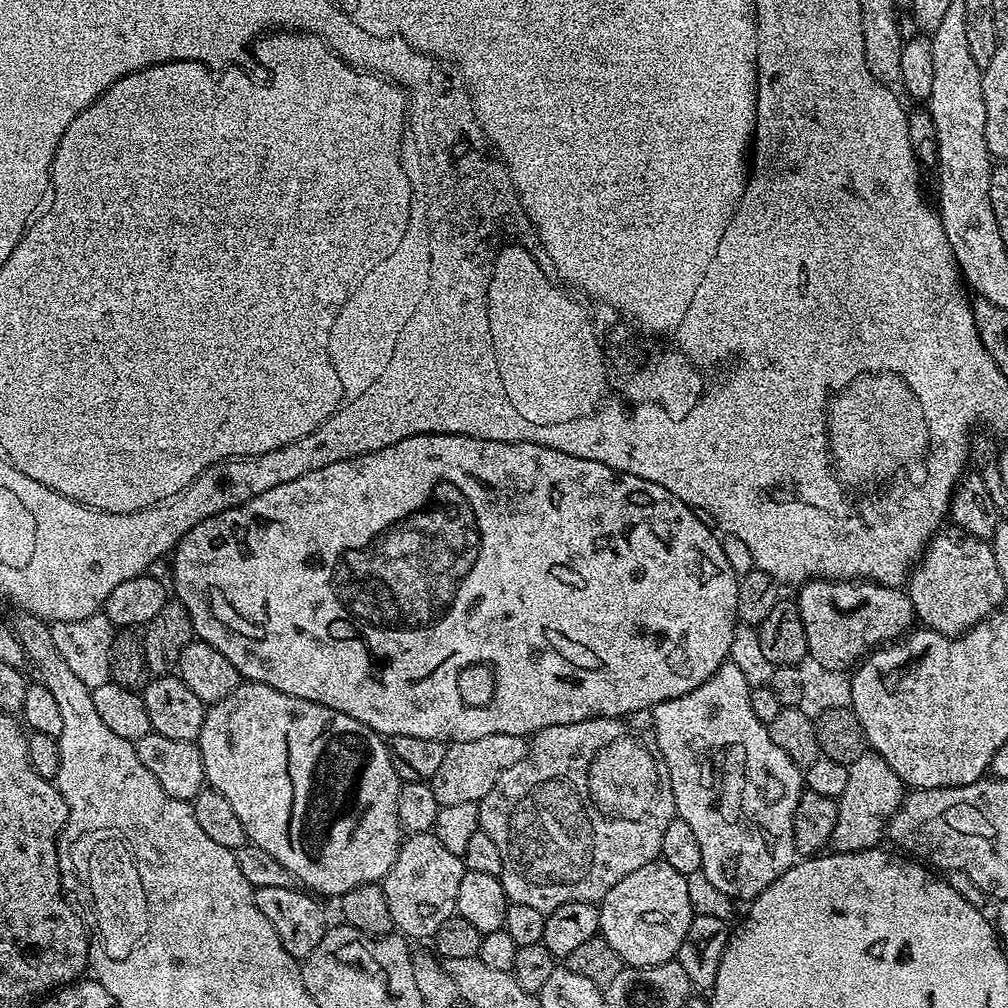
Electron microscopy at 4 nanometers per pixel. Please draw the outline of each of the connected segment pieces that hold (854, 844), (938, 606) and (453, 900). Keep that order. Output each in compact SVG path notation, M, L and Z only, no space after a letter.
M871 750L865 751L864 755L848 765L846 790L842 790L836 806L838 818L830 841L831 847L837 853L865 852L868 848L877 847L881 843L880 836L882 840L882 833L888 827L889 818L900 809L905 795L906 786L898 774L890 770L881 756Z
M944 526L933 536L928 547L924 549L924 555L913 567L906 581L906 591L912 603L915 619L924 623L921 625L927 626L933 632L940 632L943 636L957 637L969 632L975 624L987 620L1003 605L1000 603L1004 600L1006 586L1002 582L1002 574L998 574L998 562L994 562L989 541L980 540L955 526Z
M411 833L401 843L398 858L382 881L393 925L397 929L401 928L399 931L408 938L435 937L438 926L442 926L446 918L457 915L458 886L462 883L465 871L463 859L450 854L450 850L438 842L435 834Z

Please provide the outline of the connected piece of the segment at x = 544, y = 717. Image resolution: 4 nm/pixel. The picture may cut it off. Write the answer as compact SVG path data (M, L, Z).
M429 434L402 438L402 442L394 442L382 450L346 458L342 462L330 462L330 466L322 466L322 470L310 470L310 474L302 474L302 478L294 478L294 482L282 482L274 486L274 490L266 490L266 494L258 494L258 498L250 498L250 502L242 506L227 508L225 512L219 512L198 522L198 526L194 526L194 530L190 530L171 553L172 584L170 580L170 588L175 599L190 614L193 633L210 646L214 646L214 650L222 650L222 654L226 654L226 658L234 662L234 666L240 671L245 681L265 684L274 690L282 690L282 694L290 694L303 700L318 702L330 710L338 710L362 722L370 730L379 732L385 738L393 736L434 738L454 744L486 738L490 734L514 734L528 738L550 726L592 720L595 716L628 718L631 712L645 711L644 713L647 713L657 704L694 690L717 672L720 665L729 659L731 640L735 638L738 627L736 614L738 590L740 589L738 572L732 569L732 564L728 561L719 538L721 539L701 519L697 509L689 501L680 500L674 494L670 494L670 490L663 489L662 486L655 485L654 482L644 478L635 477L634 474L615 472L610 466L603 465L601 462L574 458L570 454L562 454L561 450L548 449L544 445L531 444L526 441L512 443L479 440L473 436Z

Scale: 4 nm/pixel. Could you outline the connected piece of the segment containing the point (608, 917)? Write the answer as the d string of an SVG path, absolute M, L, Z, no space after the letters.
M650 862L642 870L626 874L614 890L604 895L598 907L599 935L610 942L614 954L621 956L630 968L658 966L676 959L693 918L686 876L663 862Z

